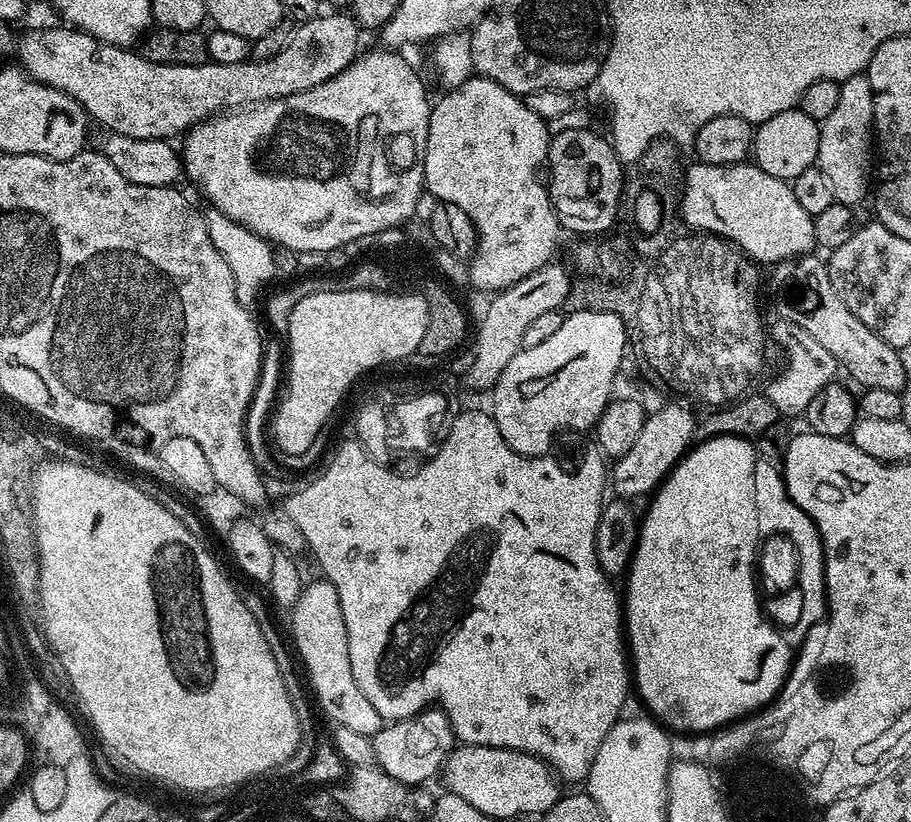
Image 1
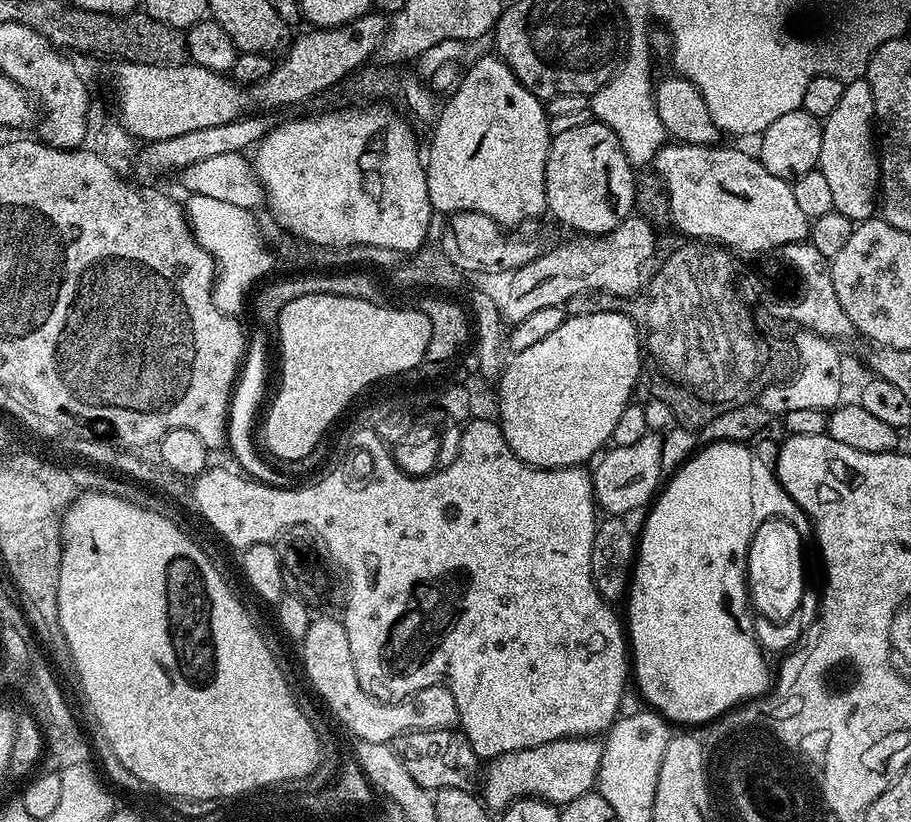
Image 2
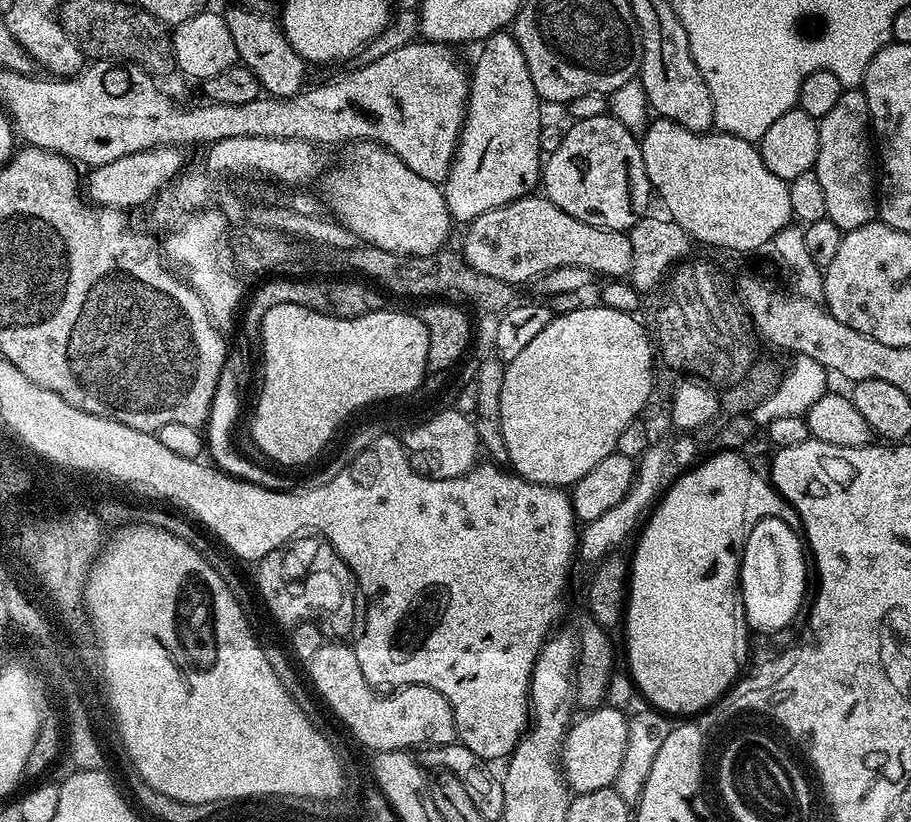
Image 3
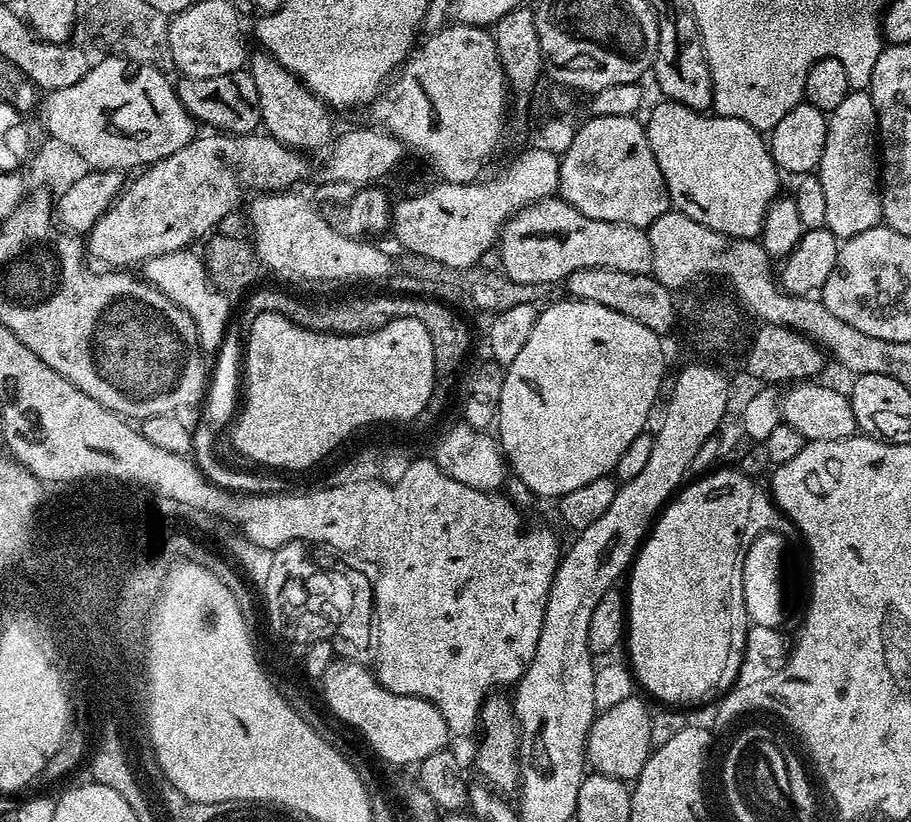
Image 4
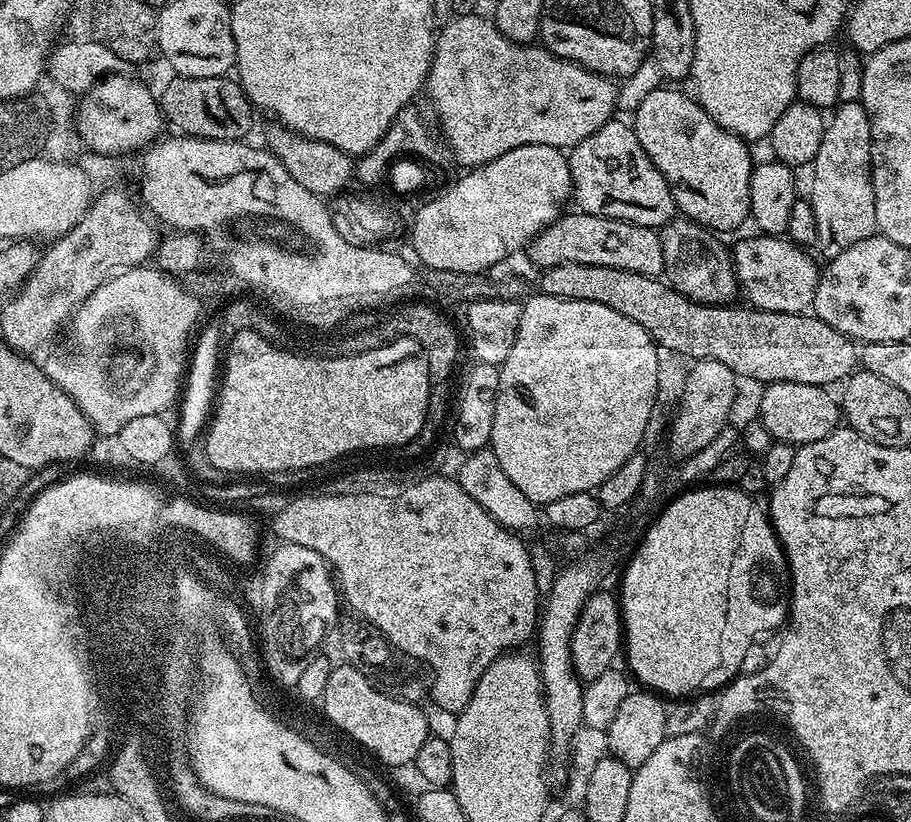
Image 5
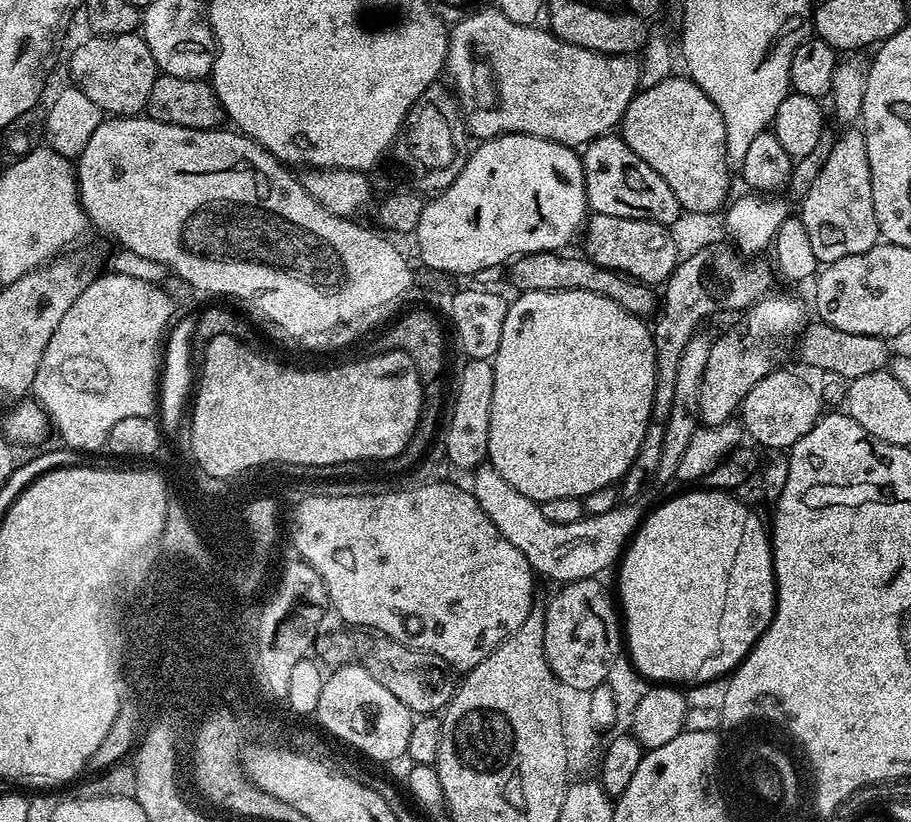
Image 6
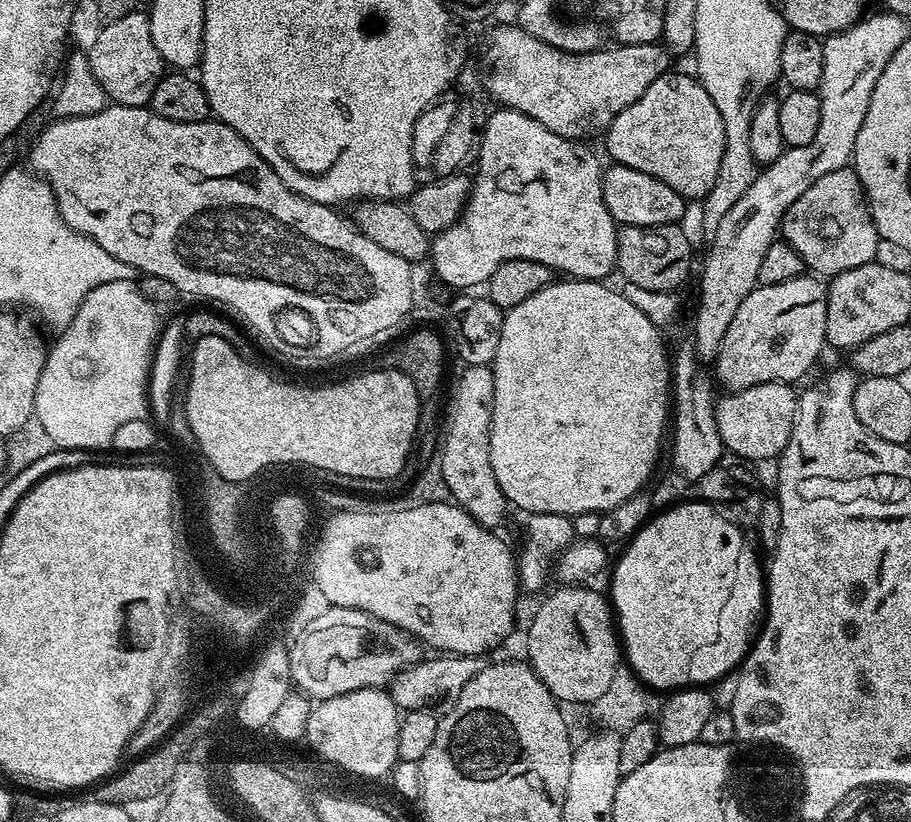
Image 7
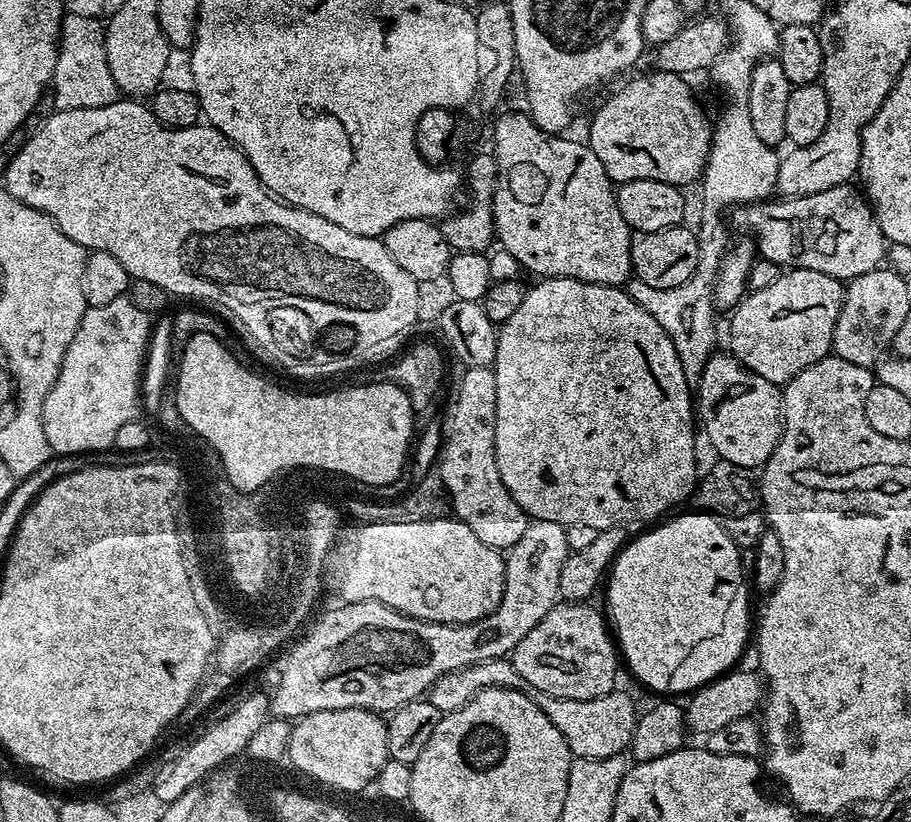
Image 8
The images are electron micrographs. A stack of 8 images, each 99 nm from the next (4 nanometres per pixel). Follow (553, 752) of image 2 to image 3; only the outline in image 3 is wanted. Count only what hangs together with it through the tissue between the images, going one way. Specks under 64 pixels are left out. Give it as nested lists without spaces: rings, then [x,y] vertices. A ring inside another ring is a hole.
[[[597,706],[583,713],[585,716],[575,721],[564,735],[564,744],[558,753],[558,763],[563,771],[564,780],[573,793],[579,794],[590,790],[602,790],[615,785],[618,770],[622,770],[622,758],[626,754],[629,717],[619,708]]]

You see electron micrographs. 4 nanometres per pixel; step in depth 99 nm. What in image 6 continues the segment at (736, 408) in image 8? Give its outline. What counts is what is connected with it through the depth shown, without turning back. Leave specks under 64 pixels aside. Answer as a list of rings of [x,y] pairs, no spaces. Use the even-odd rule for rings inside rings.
[[[777,370],[771,372],[740,403],[738,420],[753,445],[764,448],[790,450],[809,432],[822,415],[820,396],[804,380],[792,372]]]

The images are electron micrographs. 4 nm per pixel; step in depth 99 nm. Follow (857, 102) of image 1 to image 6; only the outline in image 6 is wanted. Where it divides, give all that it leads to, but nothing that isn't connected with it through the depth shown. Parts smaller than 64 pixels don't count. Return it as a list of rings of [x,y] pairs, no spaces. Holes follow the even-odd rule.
[[[863,131],[844,132],[833,142],[820,173],[813,178],[800,204],[798,215],[810,236],[814,258],[821,265],[838,262],[838,258],[850,258],[850,254],[862,254],[878,243],[881,234],[872,205]]]

